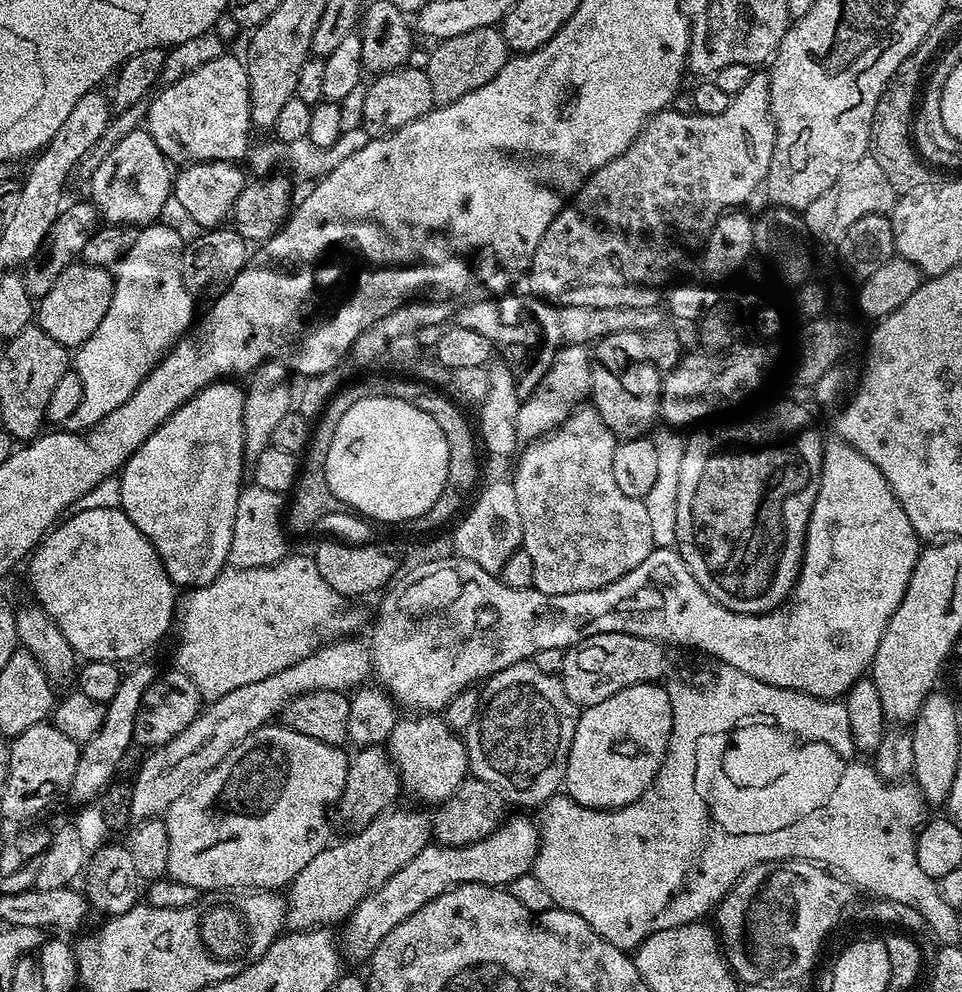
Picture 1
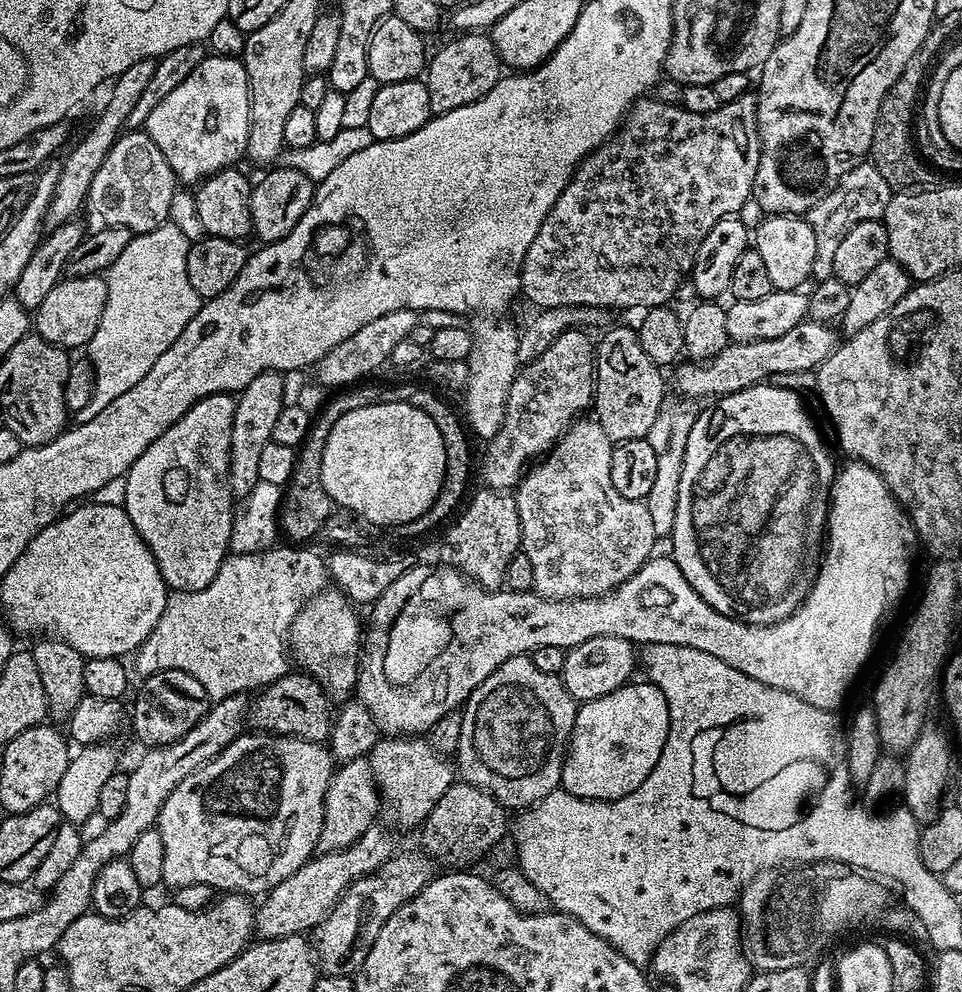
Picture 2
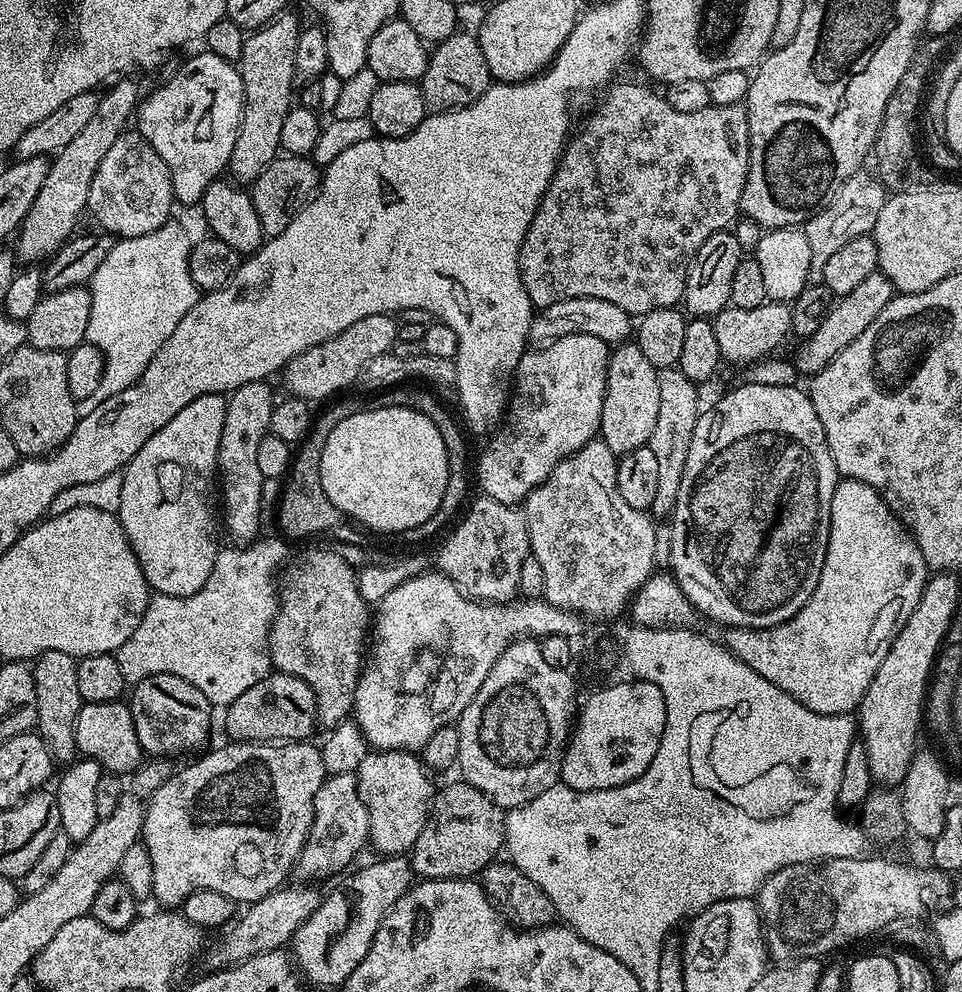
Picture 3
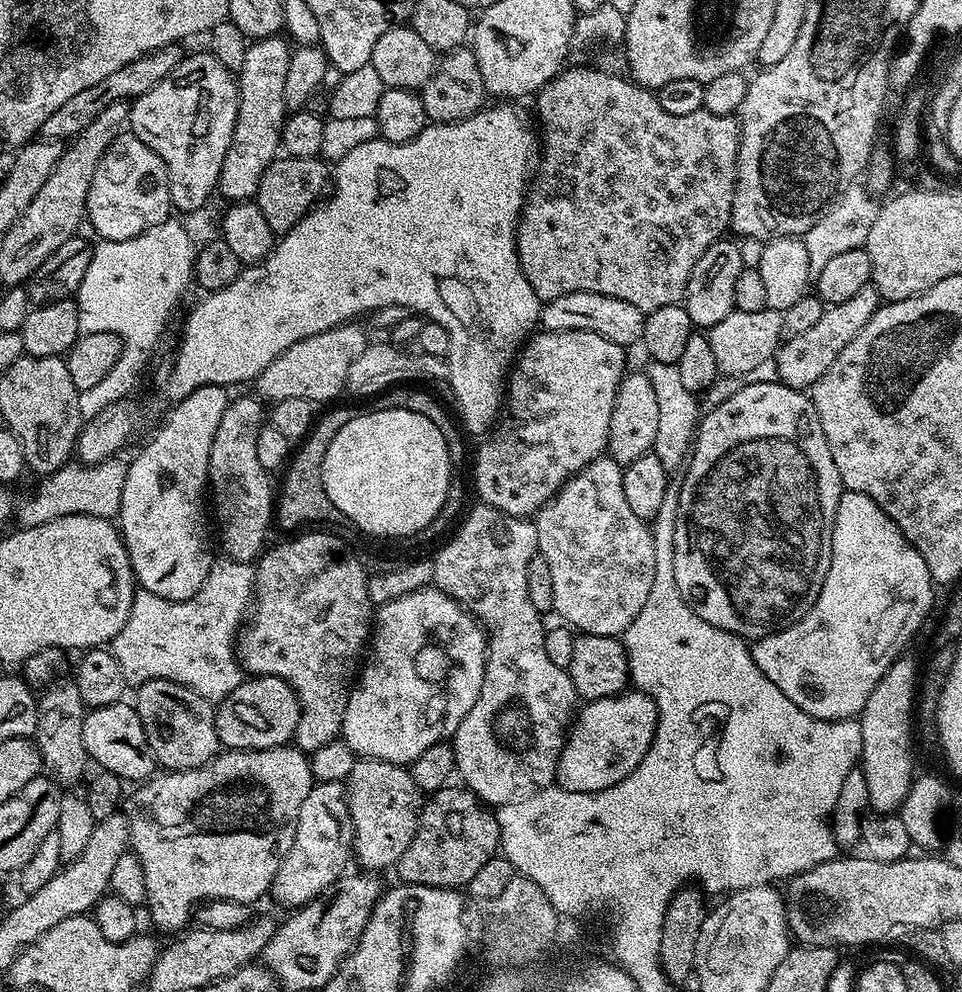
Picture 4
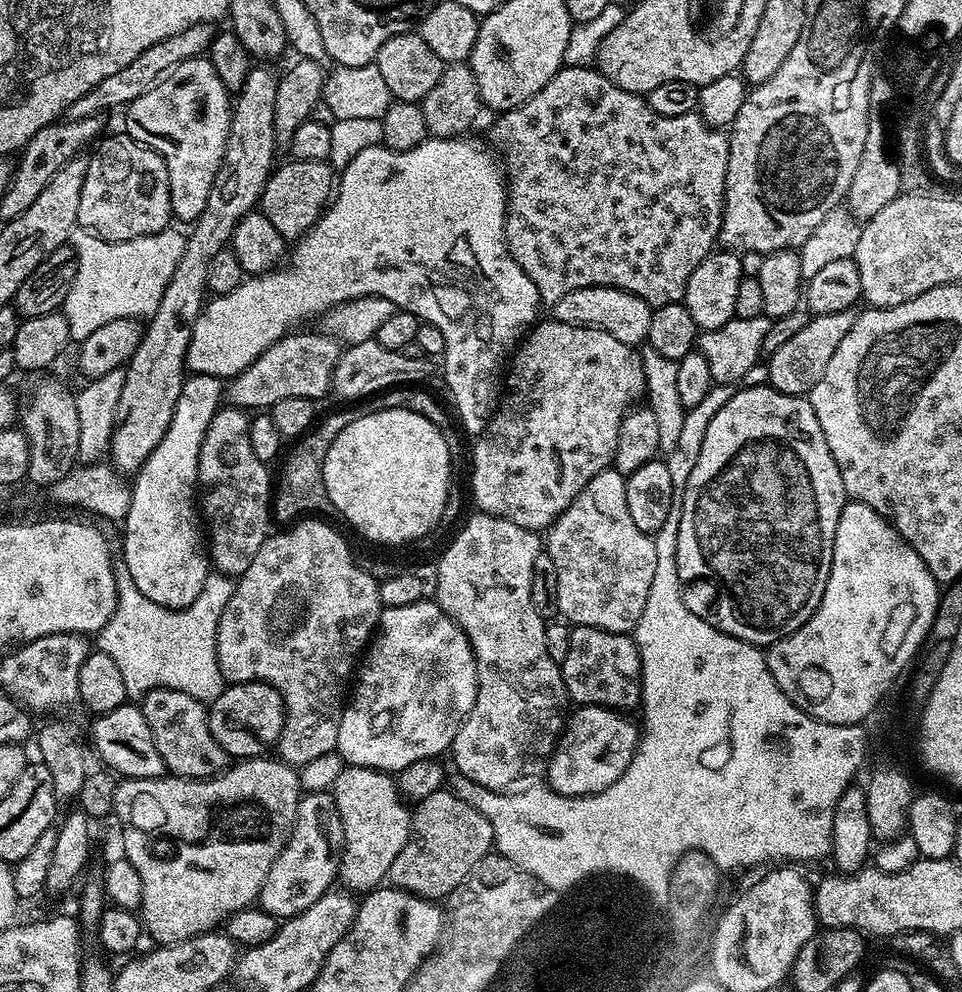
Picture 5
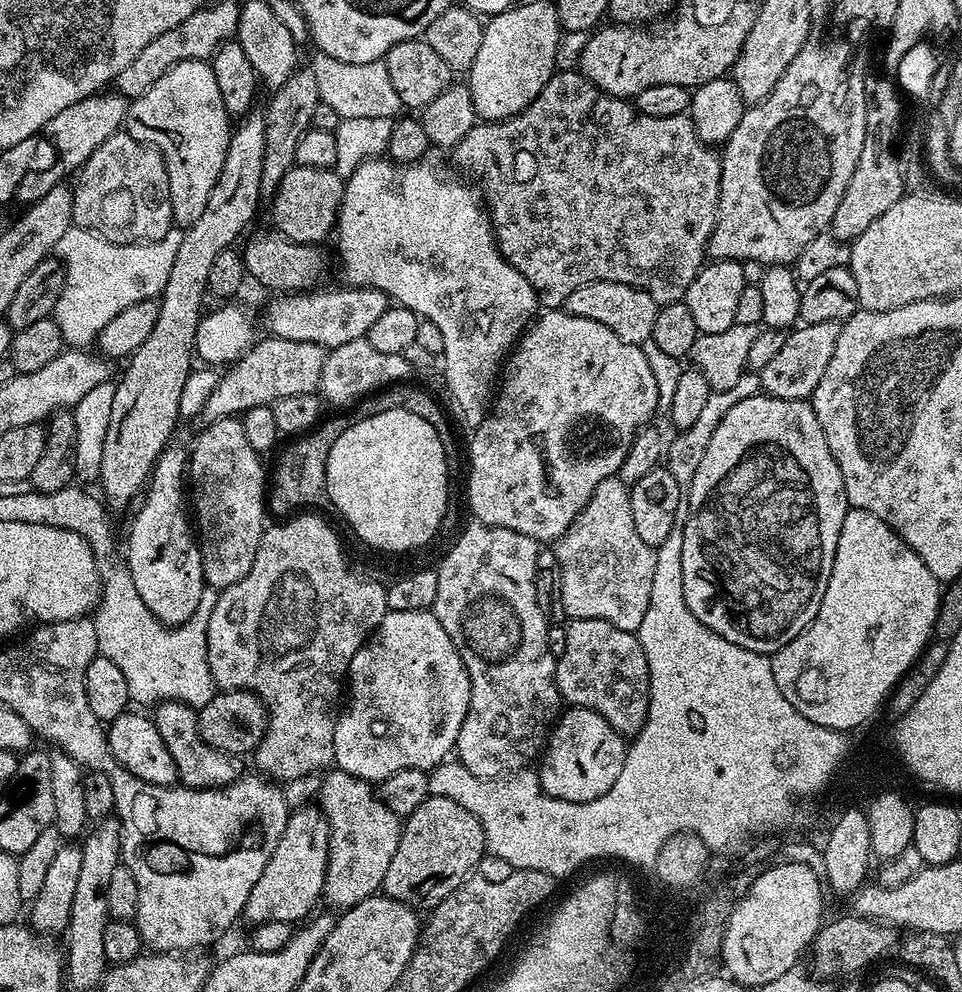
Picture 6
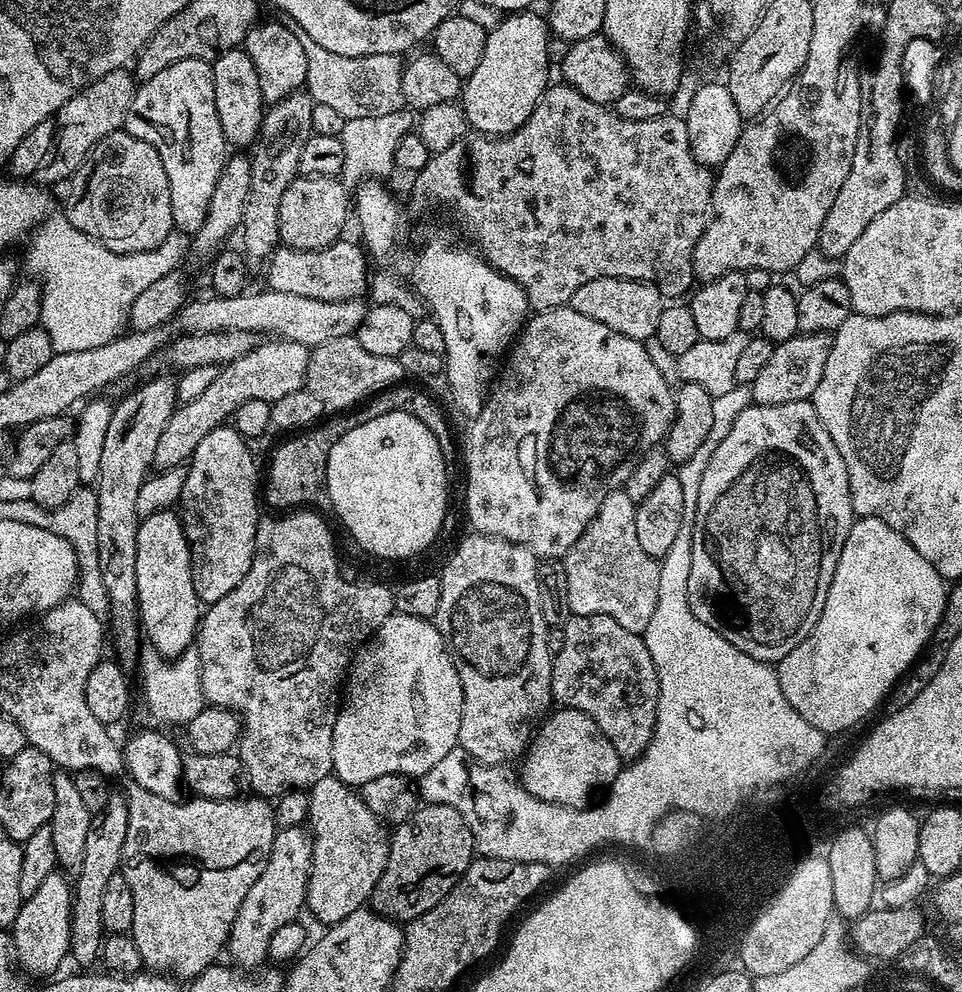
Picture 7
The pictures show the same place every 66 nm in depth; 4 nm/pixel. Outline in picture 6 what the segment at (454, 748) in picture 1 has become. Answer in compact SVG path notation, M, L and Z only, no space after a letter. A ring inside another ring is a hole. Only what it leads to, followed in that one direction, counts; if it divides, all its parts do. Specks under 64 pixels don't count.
M337 767L325 771L323 778L318 806L328 820L330 842L322 900L323 903L333 904L336 910L343 910L352 908L358 902L377 895L381 891L386 878L386 869L390 867L390 858L394 858L394 850L398 850L402 820L384 805L369 781L359 780L354 774L346 774Z

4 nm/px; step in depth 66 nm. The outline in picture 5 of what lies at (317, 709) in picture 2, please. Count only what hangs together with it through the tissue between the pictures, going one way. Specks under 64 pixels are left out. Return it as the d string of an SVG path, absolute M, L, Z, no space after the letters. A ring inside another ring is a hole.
M252 680L248 684L229 683L222 694L218 694L218 698L214 698L208 705L208 725L210 726L210 734L214 734L214 742L218 742L218 746L222 746L222 750L228 752L232 758L251 758L254 756L263 756L275 745L276 739L282 734L284 729L284 699L282 694L278 694L278 690L274 690L274 686L263 684L257 680Z

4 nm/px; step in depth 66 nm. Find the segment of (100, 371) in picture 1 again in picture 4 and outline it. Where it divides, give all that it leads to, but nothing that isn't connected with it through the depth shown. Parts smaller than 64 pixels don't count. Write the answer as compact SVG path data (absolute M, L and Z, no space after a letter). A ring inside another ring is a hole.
M170 218L148 232L126 240L99 241L92 250L86 274L75 294L78 310L78 326L81 333L113 332L124 344L120 351L118 377L121 393L128 394L136 380L136 372L143 370L148 355L156 348L176 303L184 296L184 291L194 280L194 245L179 219Z

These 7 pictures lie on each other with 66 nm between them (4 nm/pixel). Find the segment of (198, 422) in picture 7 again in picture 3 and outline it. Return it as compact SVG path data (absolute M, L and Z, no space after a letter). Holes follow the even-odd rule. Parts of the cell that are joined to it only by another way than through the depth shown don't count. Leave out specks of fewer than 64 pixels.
M370 314L366 318L354 322L354 326L346 326L346 330L342 330L342 334L338 334L318 346L310 346L310 350L294 357L282 369L284 384L289 388L287 391L300 400L317 402L316 400L324 400L327 396L335 397L348 390L343 390L343 388L350 387L355 380L357 383L364 375L364 367L370 362L374 362L374 358L389 355L393 351L392 343L397 343L397 340L398 324L391 315Z

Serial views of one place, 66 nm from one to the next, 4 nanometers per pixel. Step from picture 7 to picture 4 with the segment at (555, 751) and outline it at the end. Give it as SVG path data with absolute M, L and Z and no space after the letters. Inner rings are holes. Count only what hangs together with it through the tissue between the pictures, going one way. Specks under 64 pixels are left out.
M625 690L610 698L589 700L575 713L556 767L555 783L571 792L606 790L626 778L642 762L656 736L656 702L639 690Z

